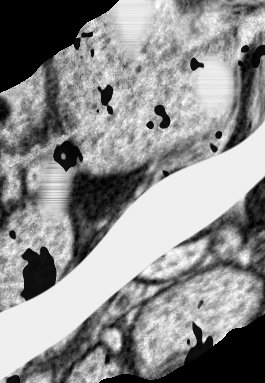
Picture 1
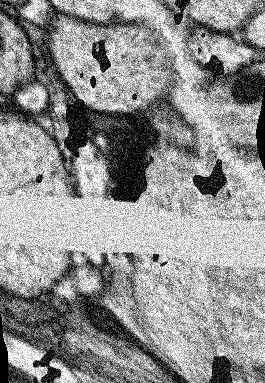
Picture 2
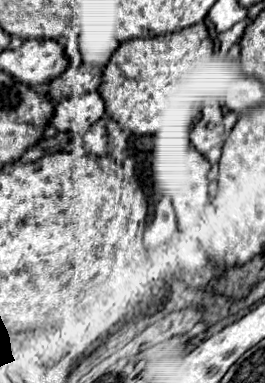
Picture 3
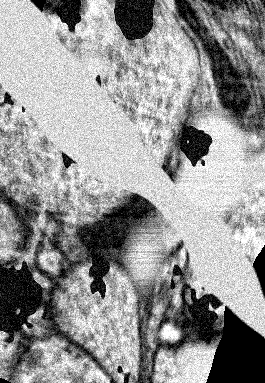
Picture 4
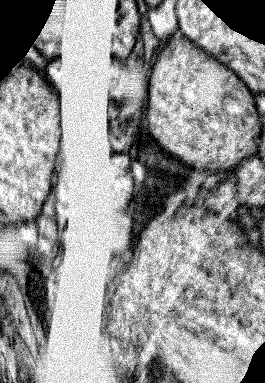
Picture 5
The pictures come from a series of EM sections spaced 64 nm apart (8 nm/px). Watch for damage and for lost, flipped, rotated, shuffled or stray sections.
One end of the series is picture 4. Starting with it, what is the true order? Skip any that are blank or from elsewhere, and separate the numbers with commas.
4, 1, 2, 3, 5

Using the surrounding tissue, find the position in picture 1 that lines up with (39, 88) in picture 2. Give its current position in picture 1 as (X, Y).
(102, 338)

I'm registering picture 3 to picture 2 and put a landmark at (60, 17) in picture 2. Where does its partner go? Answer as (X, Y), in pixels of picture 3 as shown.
(200, 25)

